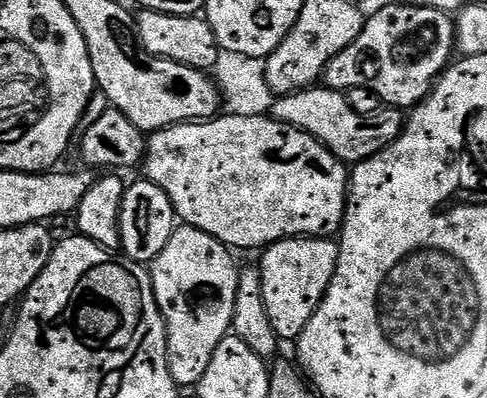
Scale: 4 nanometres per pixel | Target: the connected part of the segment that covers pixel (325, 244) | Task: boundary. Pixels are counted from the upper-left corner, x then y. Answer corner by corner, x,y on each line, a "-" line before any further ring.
289,237
266,246
261,256
257,268
269,323
273,323
273,331
277,331
280,342
298,342
301,331
305,331
309,319
313,319
317,307
325,299
339,262
339,246
326,237

